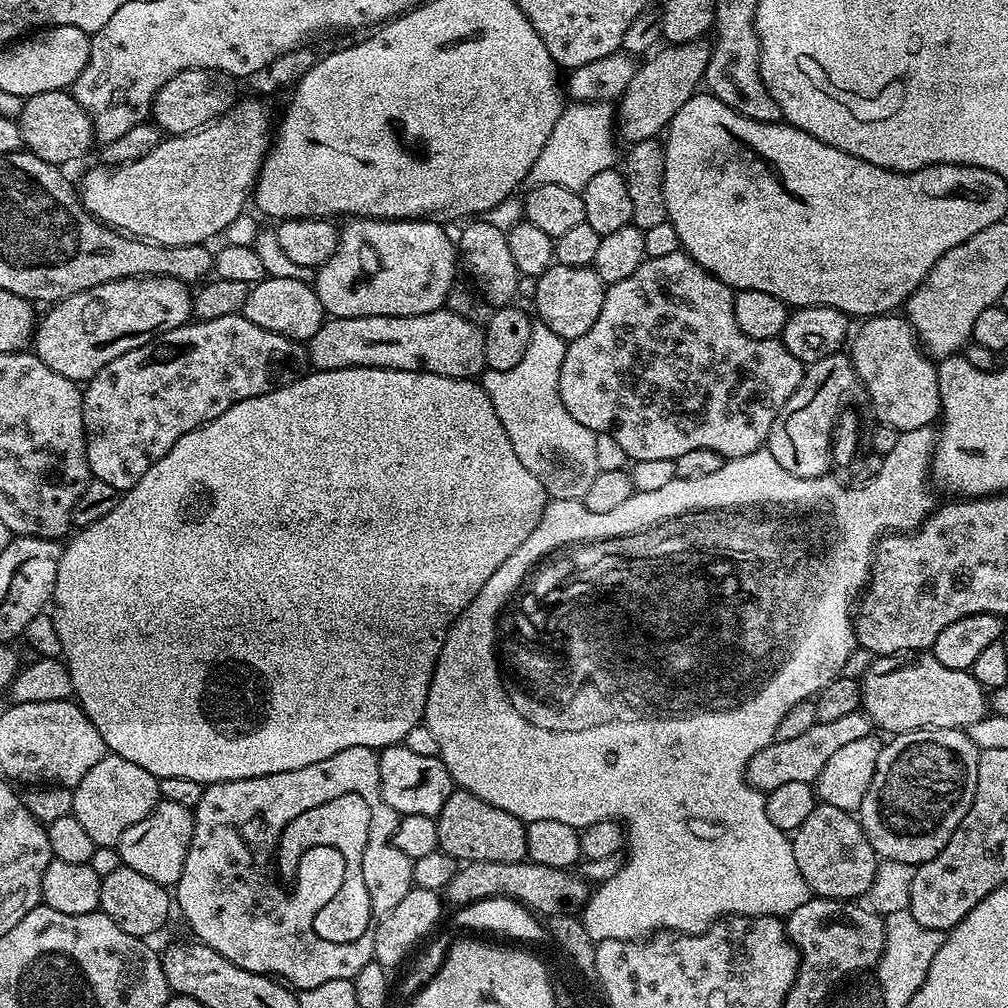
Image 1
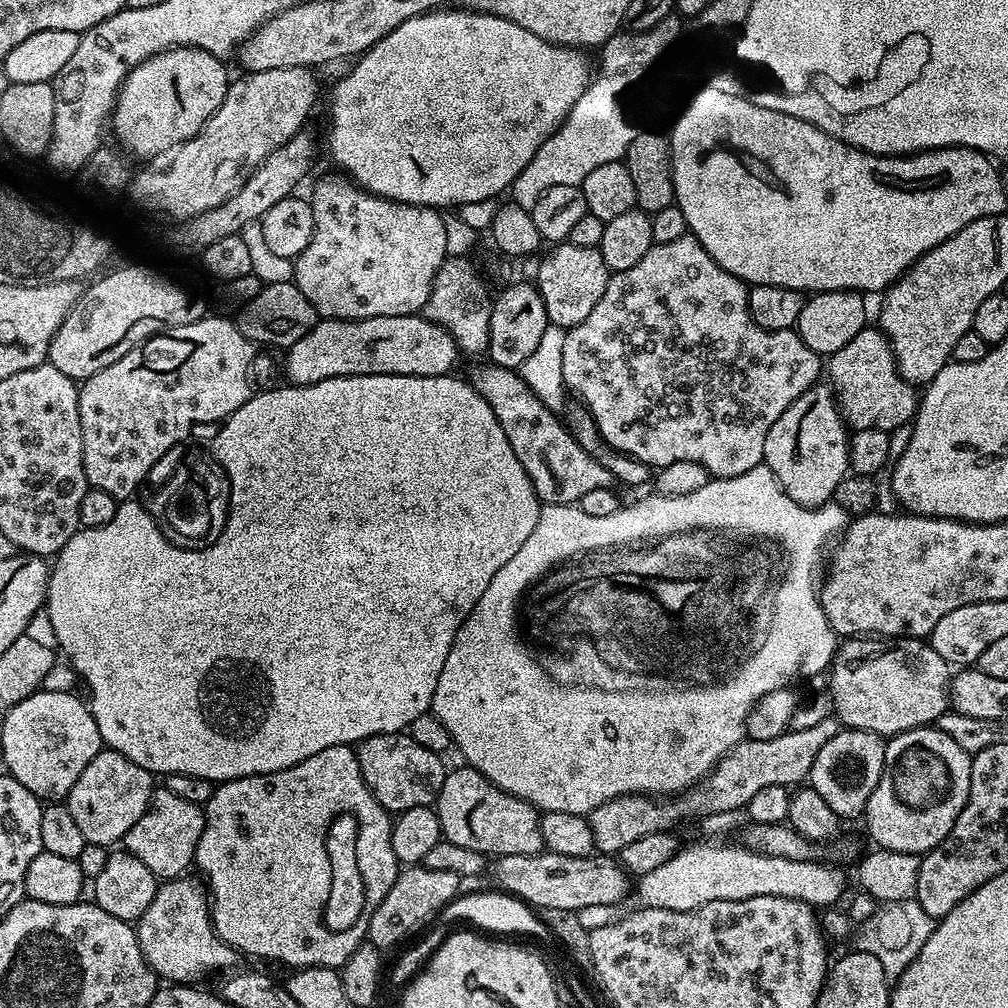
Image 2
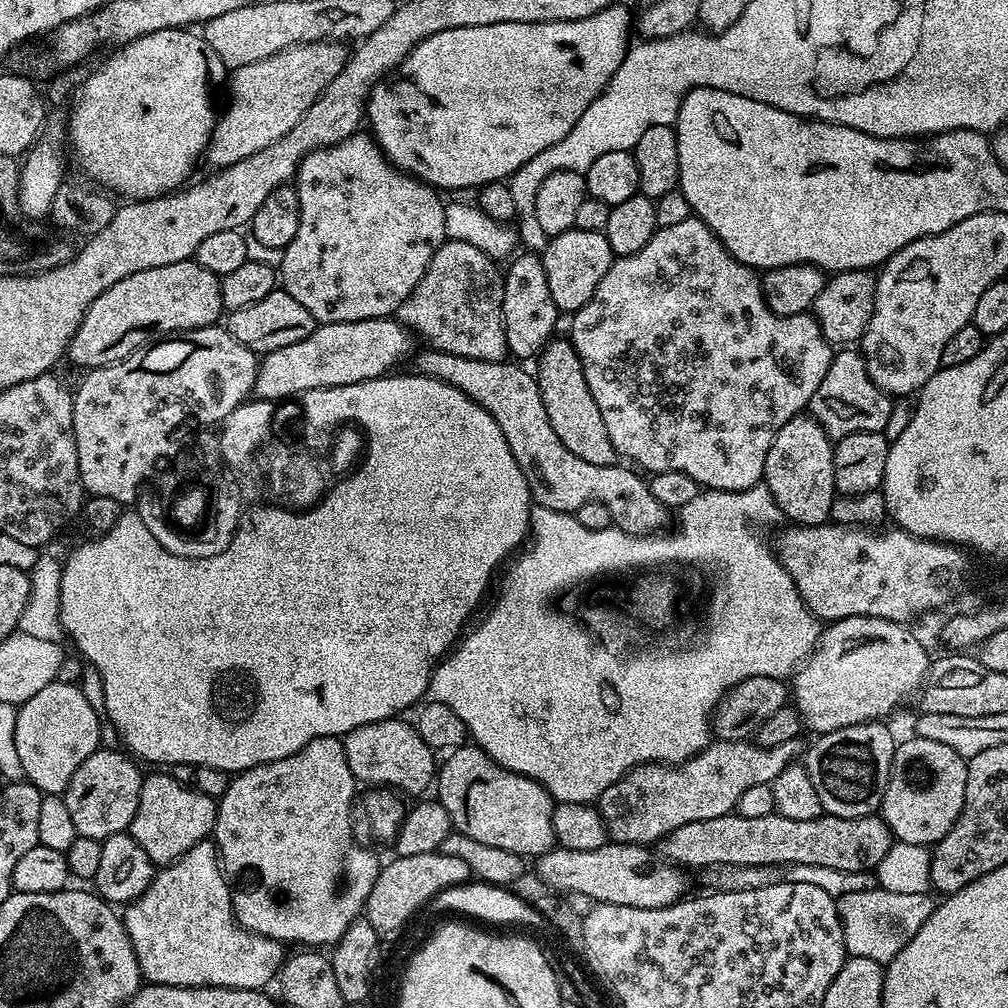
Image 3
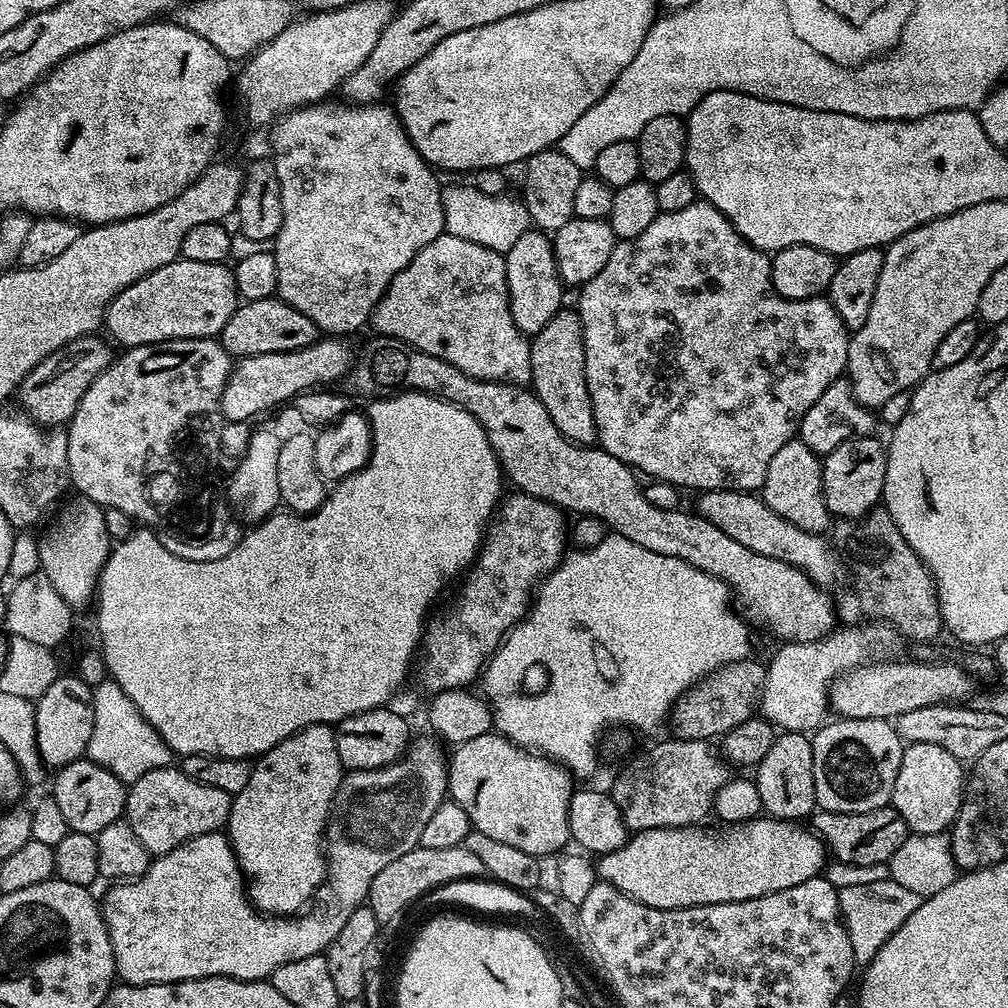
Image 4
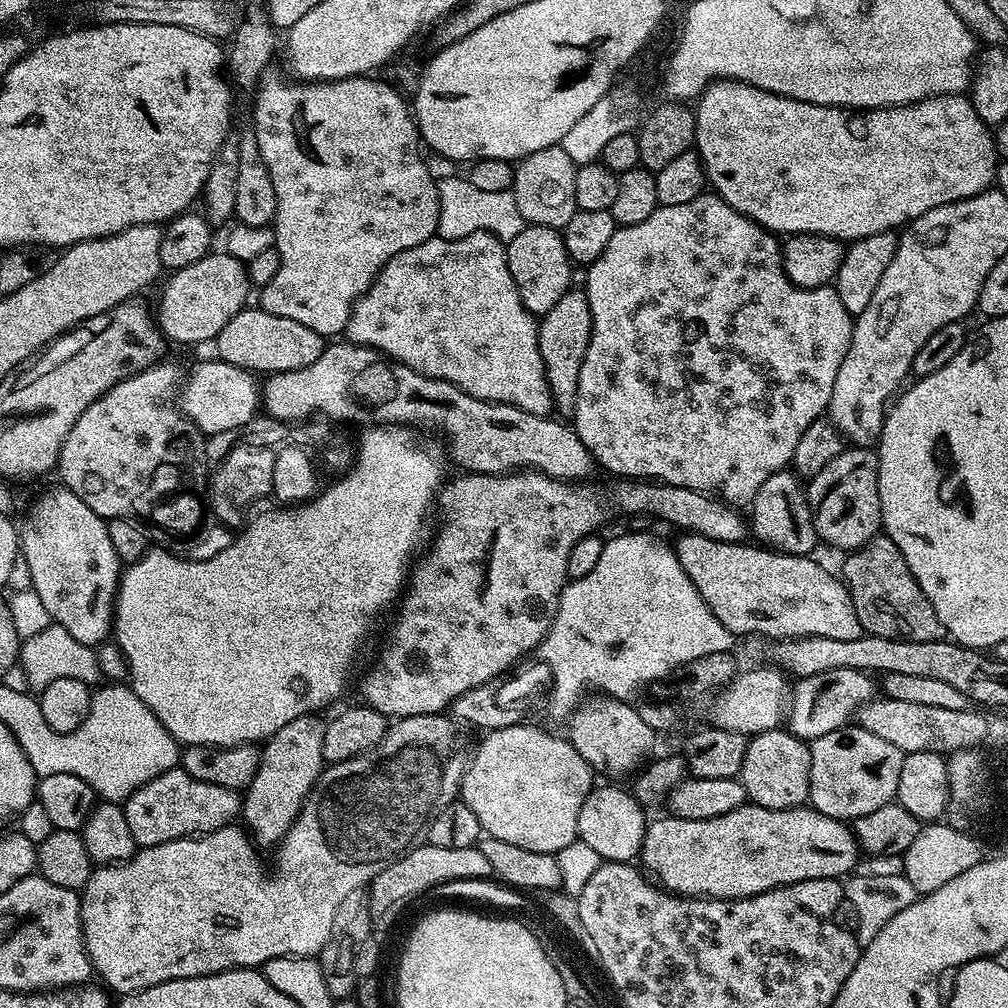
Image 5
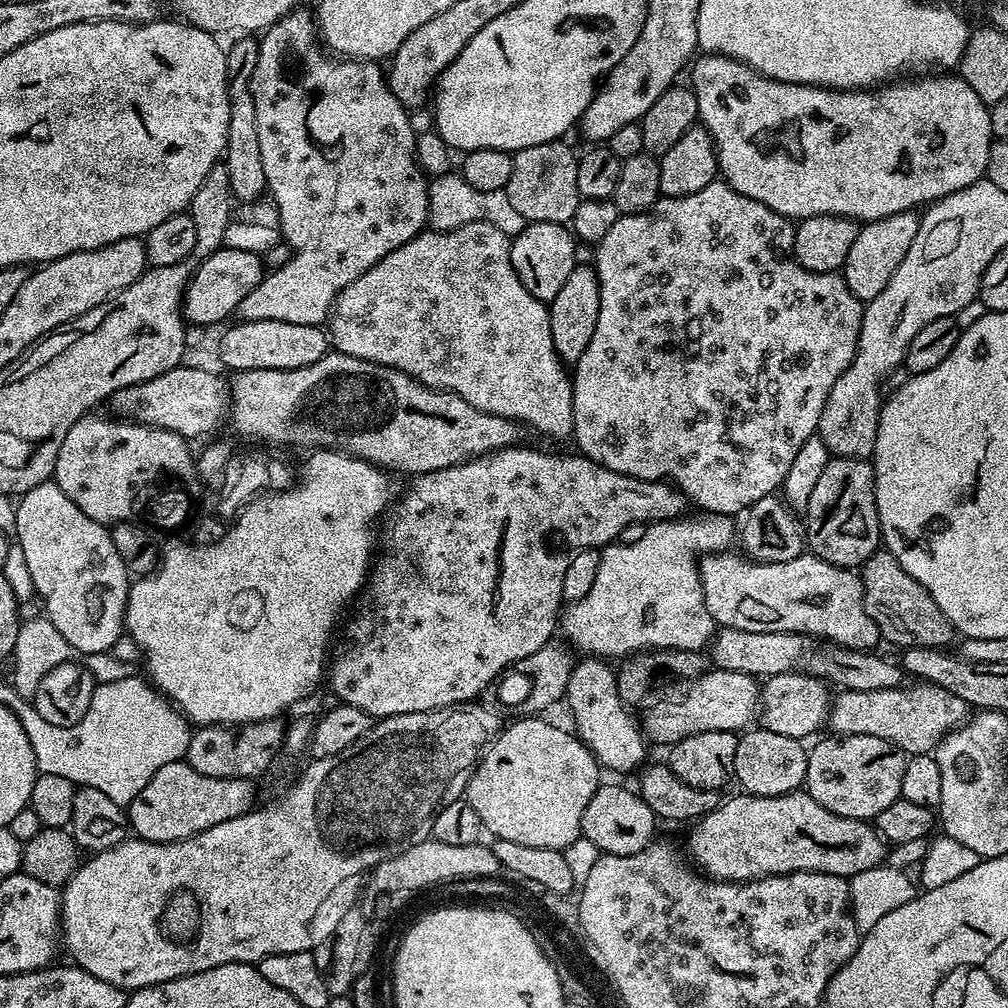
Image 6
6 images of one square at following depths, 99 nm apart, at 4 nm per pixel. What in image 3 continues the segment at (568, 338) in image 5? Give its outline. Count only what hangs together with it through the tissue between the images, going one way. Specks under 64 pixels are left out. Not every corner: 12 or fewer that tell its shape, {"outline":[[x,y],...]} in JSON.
{"outline":[[571,339],[535,357],[546,418],[574,458],[617,463]]}

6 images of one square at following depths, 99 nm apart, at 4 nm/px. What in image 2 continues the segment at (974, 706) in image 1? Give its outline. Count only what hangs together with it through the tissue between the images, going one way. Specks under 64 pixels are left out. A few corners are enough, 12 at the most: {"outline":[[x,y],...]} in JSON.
{"outline":[[848,638],[830,695],[885,738],[950,708],[950,666],[920,638]]}

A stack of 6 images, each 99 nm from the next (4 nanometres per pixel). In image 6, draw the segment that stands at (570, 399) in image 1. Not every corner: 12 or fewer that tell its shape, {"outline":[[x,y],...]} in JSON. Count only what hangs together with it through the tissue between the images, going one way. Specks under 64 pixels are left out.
{"outline":[[720,178],[594,248],[589,460],[735,517],[864,304]]}

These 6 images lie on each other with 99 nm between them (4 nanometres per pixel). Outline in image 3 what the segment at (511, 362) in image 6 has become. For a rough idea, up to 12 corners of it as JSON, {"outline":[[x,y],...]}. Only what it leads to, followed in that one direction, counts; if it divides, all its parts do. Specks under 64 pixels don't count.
{"outline":[[445,239],[395,319],[425,345],[509,355],[504,277]]}

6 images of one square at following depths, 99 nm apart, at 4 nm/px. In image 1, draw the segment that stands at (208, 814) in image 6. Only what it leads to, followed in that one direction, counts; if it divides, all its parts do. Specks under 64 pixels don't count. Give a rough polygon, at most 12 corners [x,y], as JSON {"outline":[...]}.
{"outline":[[161,800],[115,848],[123,867],[171,889],[193,809]]}

